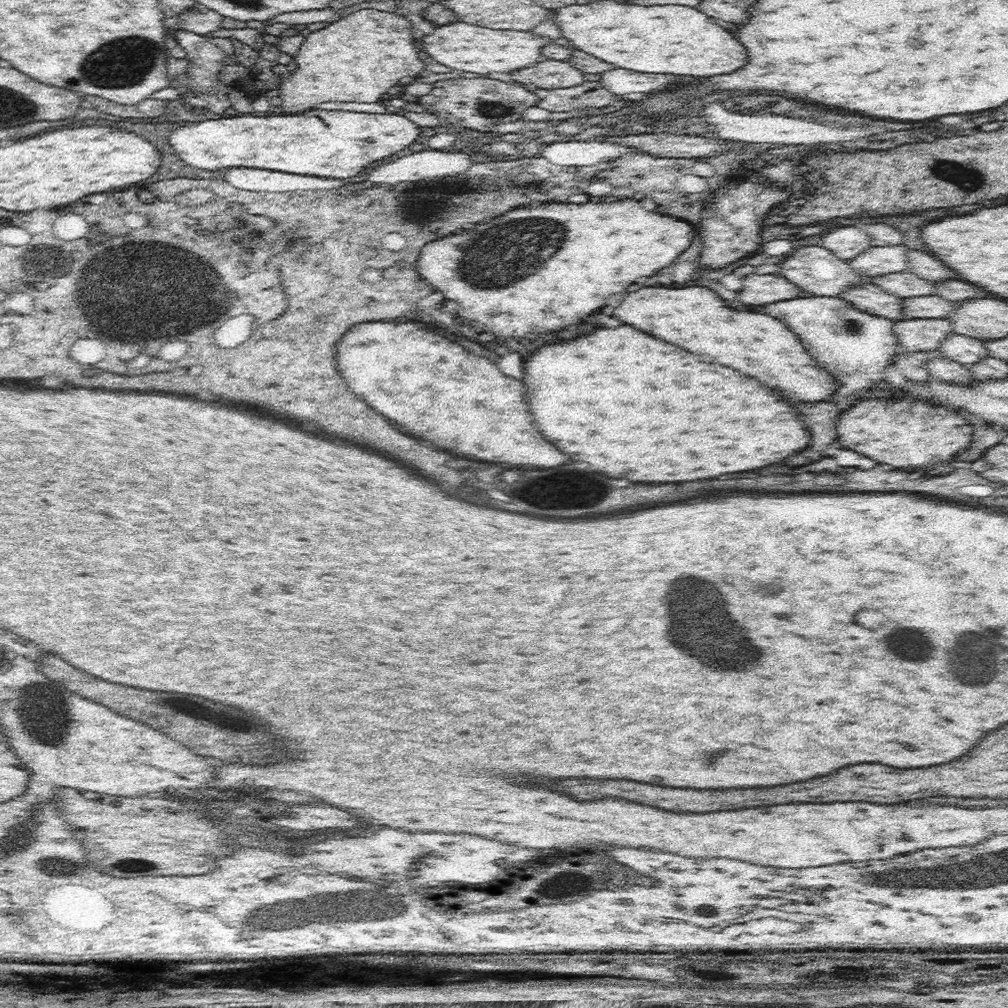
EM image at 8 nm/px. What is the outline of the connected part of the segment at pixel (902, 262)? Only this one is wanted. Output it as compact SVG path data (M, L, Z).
M904 244L871 246L849 263L860 275L871 278L890 272L902 272L908 269L908 249Z

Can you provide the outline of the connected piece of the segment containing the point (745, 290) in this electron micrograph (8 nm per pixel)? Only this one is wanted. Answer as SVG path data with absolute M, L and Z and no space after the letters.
M749 274L742 280L742 285L740 300L744 304L768 305L776 301L790 300L802 290L782 274Z

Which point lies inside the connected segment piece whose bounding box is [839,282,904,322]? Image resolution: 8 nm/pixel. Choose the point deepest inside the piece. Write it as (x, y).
(869, 297)

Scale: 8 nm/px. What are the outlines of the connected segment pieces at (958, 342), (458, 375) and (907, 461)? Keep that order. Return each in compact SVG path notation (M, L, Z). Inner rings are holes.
M954 332L932 354L932 358L948 358L967 366L980 362L986 356L988 349L983 340Z
M366 322L350 328L344 334L336 356L338 370L342 372L350 390L362 396L368 406L384 414L388 420L406 426L410 434L422 432L422 438L436 442L442 448L460 450L464 456L476 456L478 460L486 462L556 468L570 460L552 442L548 442L538 432L538 428L532 428L532 416L524 402L526 398L522 380L504 376L494 362L468 354L460 344L454 344L444 336L420 330L408 322Z
M892 396L892 398L866 398L860 400L856 406L850 408L850 412L842 414L840 422L838 422L838 434L840 434L840 442L854 450L860 452L880 464L890 464L894 468L927 467L928 464L935 467L937 465L940 471L939 475L946 475L954 471L953 463L947 462L958 452L964 450L970 442L972 442L972 426L958 414L952 412L944 406L934 406L928 400L918 400L918 398L906 398L906 396Z

